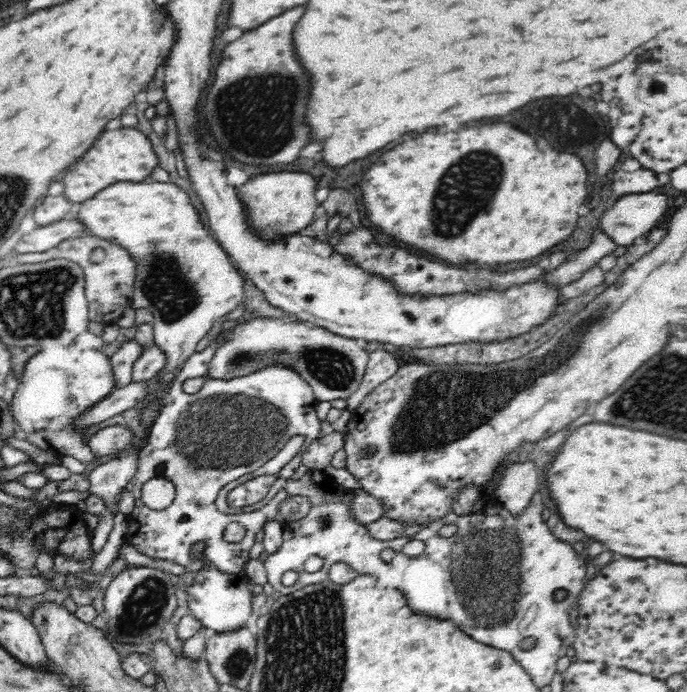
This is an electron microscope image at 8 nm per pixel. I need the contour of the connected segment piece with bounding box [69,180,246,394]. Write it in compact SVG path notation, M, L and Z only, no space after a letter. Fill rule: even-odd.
M122 180L110 184L88 200L74 204L74 210L69 217L82 223L84 235L96 236L123 246L139 260L131 306L134 309L148 309L153 314L155 345L166 355L164 368L156 376L156 384L162 388L162 392L168 394L171 384L178 378L179 370L196 352L196 344L212 330L214 322L240 305L246 277L238 273L240 270L231 262L228 253L212 240L208 230L202 227L198 210L190 203L188 193L169 181Z

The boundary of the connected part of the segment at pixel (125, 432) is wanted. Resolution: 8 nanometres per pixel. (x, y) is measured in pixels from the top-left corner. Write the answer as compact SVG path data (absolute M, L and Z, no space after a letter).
M121 425L106 426L94 432L86 442L94 456L106 456L122 452L132 444L134 433Z

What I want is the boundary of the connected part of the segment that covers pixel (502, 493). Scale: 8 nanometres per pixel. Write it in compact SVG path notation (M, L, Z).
M510 463L502 464L498 472L503 471L504 474L497 488L498 502L512 517L519 517L540 488L540 478L538 468L533 463Z

